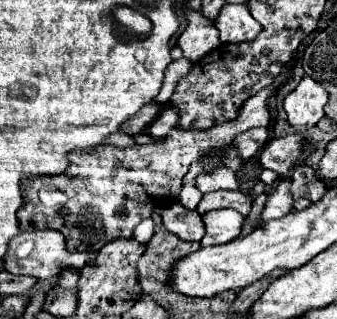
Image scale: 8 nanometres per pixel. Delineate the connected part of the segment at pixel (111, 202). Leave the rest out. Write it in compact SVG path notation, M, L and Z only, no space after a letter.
M280 73L274 85L258 91L240 109L238 117L206 131L170 129L164 141L156 145L136 145L120 149L114 145L100 145L94 151L74 151L68 155L70 167L62 175L36 175L22 181L24 203L18 211L20 227L26 229L58 229L66 235L70 251L98 253L104 243L118 237L132 237L136 225L150 217L152 207L162 203L164 189L176 197L182 187L182 177L188 167L210 149L220 149L232 143L234 135L252 127L266 127L270 113L266 99L286 81Z

